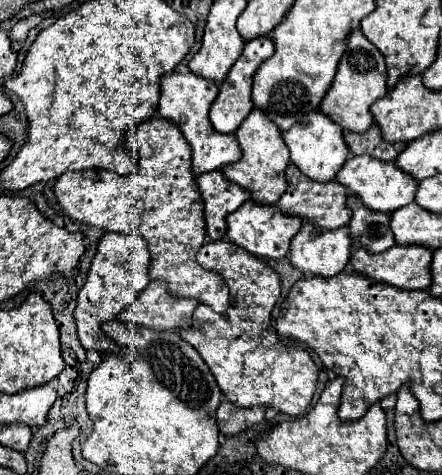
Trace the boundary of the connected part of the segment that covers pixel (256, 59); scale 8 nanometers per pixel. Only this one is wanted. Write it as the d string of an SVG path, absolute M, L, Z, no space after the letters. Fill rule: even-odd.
M262 36L260 40L248 40L248 42L244 44L242 56L236 60L236 64L230 68L226 80L220 84L220 94L218 94L218 98L214 100L212 108L210 108L210 122L212 122L212 126L214 126L218 132L222 132L222 134L232 134L232 132L236 132L236 128L242 124L242 120L250 114L250 110L254 108L252 98L250 98L250 94L252 94L252 76L254 76L254 72L258 70L258 66L260 66L266 58L270 58L272 54L274 54L274 42L272 42L272 38L268 38L268 36Z

